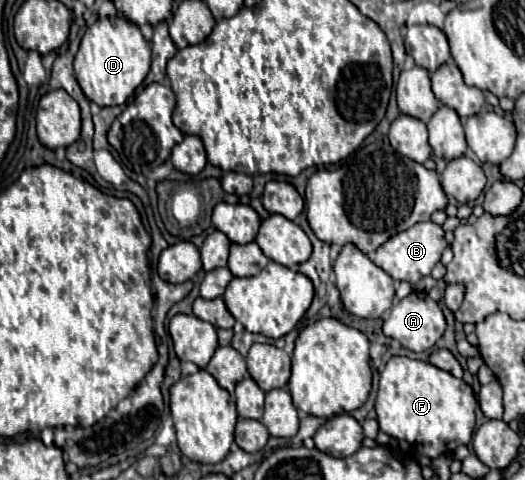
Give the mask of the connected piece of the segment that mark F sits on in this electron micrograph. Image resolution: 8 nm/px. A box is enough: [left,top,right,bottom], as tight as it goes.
[375,356,477,460]

